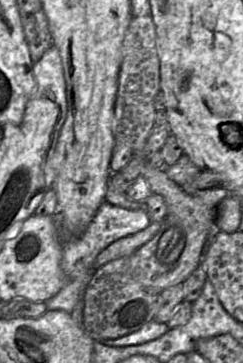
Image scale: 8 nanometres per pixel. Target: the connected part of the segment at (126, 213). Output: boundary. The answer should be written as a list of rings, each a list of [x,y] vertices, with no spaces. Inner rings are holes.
[[[104,201],[97,210],[86,230],[78,237],[63,240],[62,269],[66,281],[62,289],[45,303],[48,311],[64,310],[72,313],[74,307],[81,303],[85,290],[95,271],[97,256],[113,242],[134,235],[151,224],[145,209],[128,210]]]

